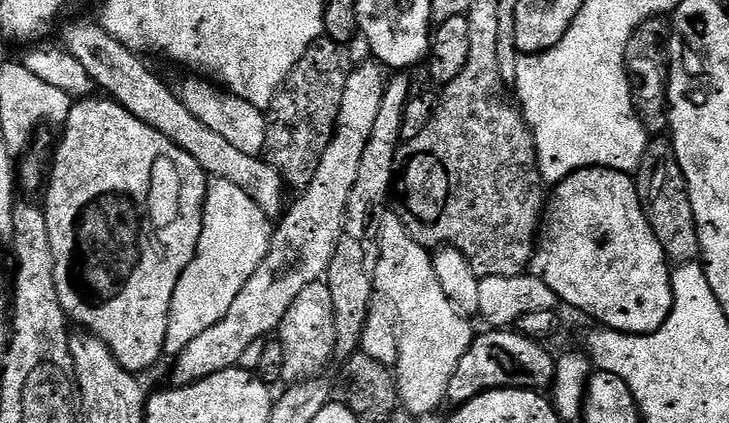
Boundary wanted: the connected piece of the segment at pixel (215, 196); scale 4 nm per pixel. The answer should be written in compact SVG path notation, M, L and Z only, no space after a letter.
M209 179L204 199L204 225L198 238L196 256L186 266L168 315L164 351L175 358L202 330L210 330L230 310L238 290L246 286L250 274L258 270L272 246L273 221L252 201L250 194L234 182Z

